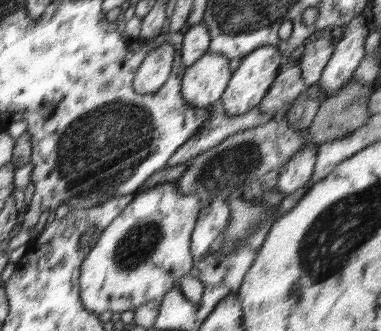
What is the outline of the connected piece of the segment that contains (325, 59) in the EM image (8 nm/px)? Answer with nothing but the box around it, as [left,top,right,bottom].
[300,35,336,87]

